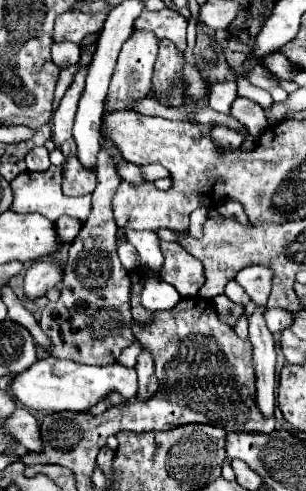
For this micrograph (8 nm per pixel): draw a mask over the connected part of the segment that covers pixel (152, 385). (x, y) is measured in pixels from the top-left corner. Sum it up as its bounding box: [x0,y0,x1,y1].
[137,353,159,401]

